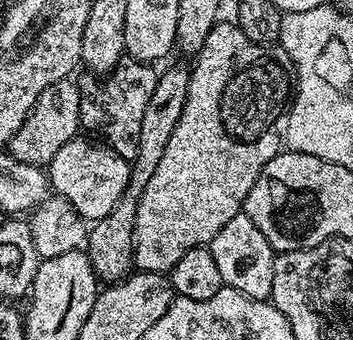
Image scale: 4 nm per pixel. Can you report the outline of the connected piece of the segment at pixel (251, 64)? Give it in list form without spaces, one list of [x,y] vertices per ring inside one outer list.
[[[218,21],[210,29],[206,41],[202,45],[200,52],[194,57],[196,64],[190,67],[190,89],[186,91],[186,105],[182,105],[182,117],[178,117],[178,125],[174,128],[174,133],[170,136],[170,141],[166,145],[166,153],[162,153],[162,161],[158,161],[158,169],[154,169],[150,176],[150,185],[142,193],[138,203],[138,213],[136,214],[136,228],[134,229],[134,243],[132,245],[132,257],[135,266],[141,271],[159,271],[161,273],[171,272],[174,265],[178,265],[178,260],[190,249],[195,247],[208,247],[212,238],[230,221],[230,217],[241,214],[244,210],[244,202],[254,189],[254,181],[258,181],[258,173],[282,150],[282,140],[284,138],[284,122],[286,119],[286,108],[294,95],[294,68],[292,59],[279,45],[265,45],[255,43],[243,32],[235,22],[224,23]]]

